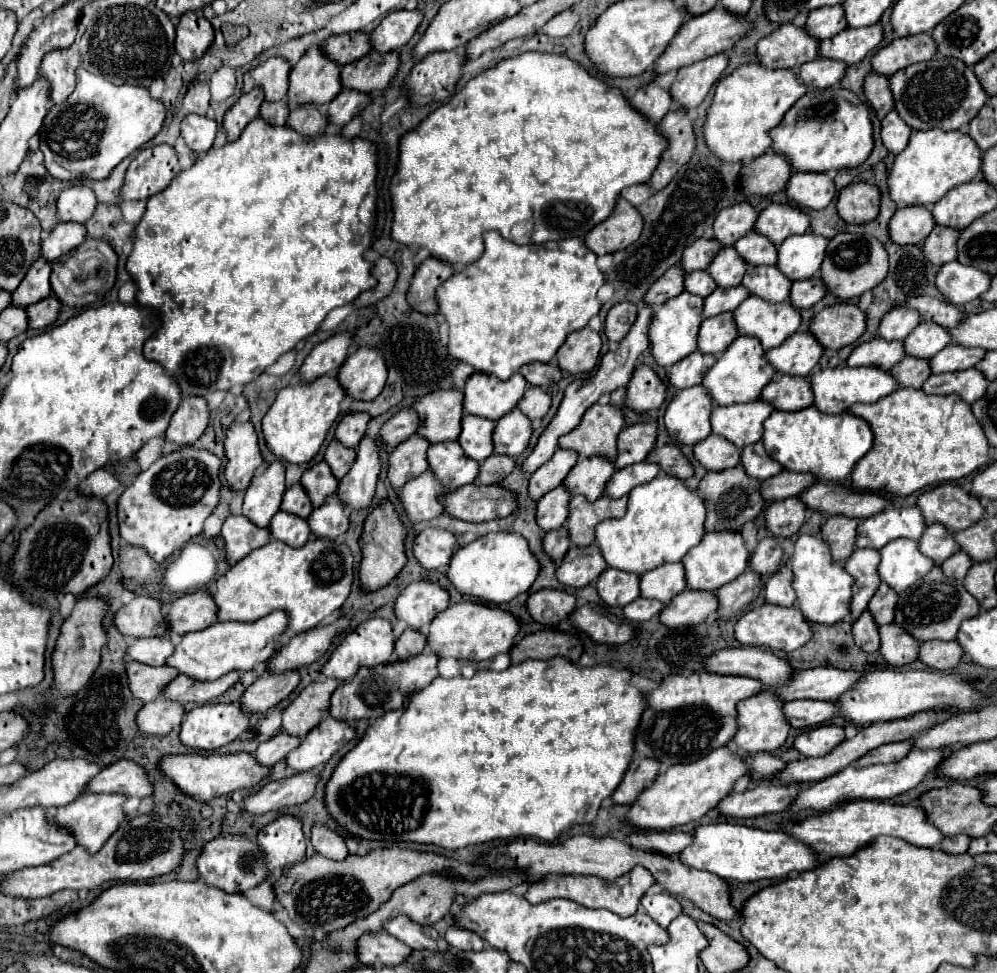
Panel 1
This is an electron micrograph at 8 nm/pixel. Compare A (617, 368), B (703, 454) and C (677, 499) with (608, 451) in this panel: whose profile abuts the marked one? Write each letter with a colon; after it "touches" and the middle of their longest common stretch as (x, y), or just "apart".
A: touches (576, 426)
B: apart
C: apart

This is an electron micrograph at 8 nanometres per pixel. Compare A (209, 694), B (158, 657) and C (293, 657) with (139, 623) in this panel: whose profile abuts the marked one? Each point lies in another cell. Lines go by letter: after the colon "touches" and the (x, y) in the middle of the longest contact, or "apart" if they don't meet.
A: apart
B: touches (149, 636)
C: apart

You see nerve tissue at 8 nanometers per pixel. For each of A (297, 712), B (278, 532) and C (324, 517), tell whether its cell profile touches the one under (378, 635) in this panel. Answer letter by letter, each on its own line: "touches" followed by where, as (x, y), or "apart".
A: touches (331, 678)
B: apart
C: apart

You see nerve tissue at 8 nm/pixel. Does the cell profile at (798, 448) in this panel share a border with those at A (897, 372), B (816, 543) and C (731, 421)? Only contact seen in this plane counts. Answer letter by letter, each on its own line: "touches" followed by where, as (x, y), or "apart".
A: apart
B: apart
C: touches (763, 425)

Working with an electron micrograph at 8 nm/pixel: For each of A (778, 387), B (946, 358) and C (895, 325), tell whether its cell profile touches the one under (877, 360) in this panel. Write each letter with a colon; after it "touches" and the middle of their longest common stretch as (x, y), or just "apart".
A: apart
B: apart
C: touches (888, 340)

